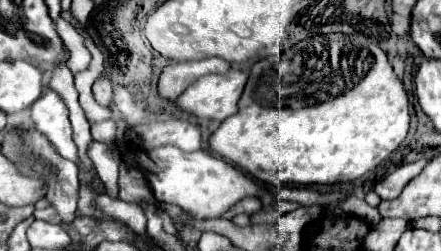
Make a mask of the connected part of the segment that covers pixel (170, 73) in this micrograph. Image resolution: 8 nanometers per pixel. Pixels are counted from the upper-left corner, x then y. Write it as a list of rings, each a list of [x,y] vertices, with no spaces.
[[[217,57],[187,61],[187,63],[169,63],[159,75],[157,93],[161,99],[173,101],[199,77],[209,73],[227,73],[227,69],[231,69],[231,65],[225,59],[217,59]]]

